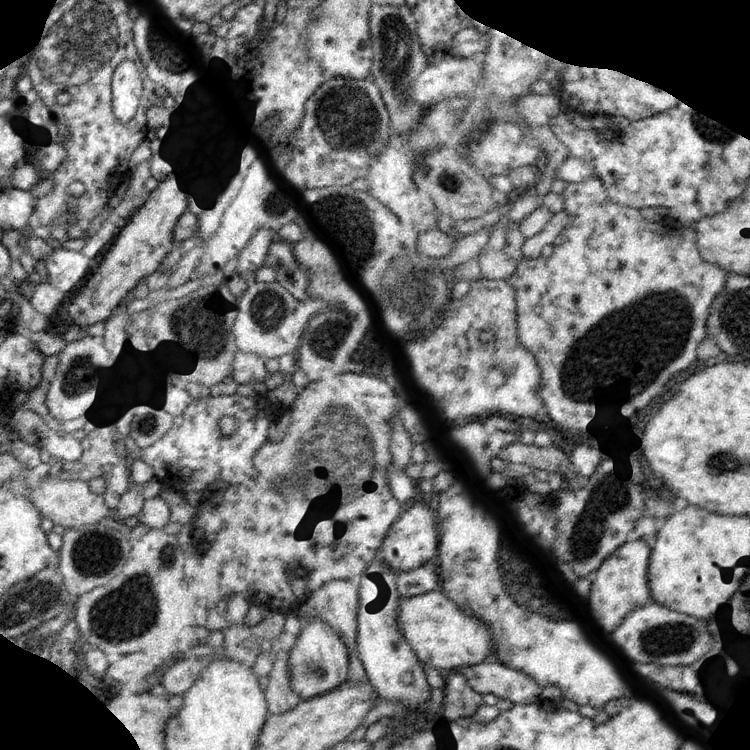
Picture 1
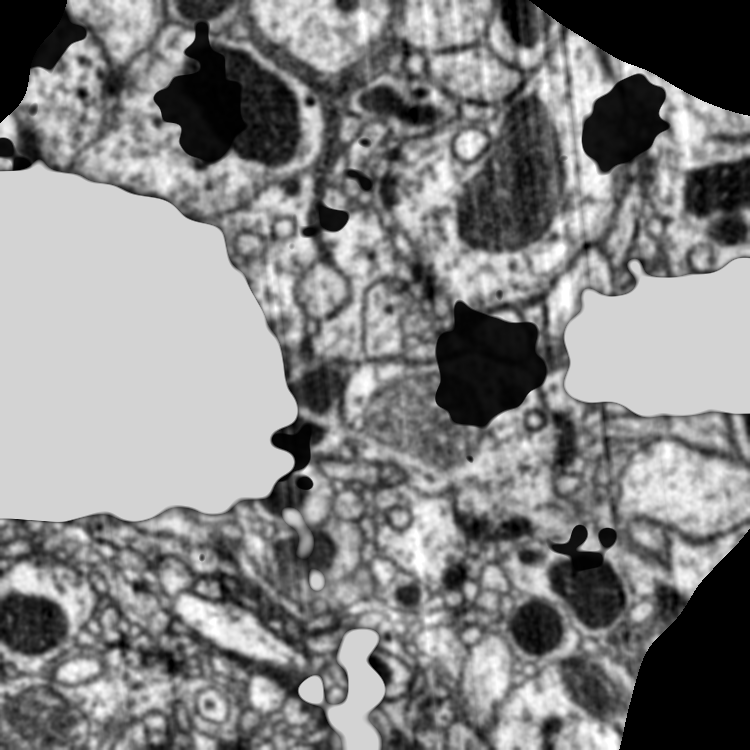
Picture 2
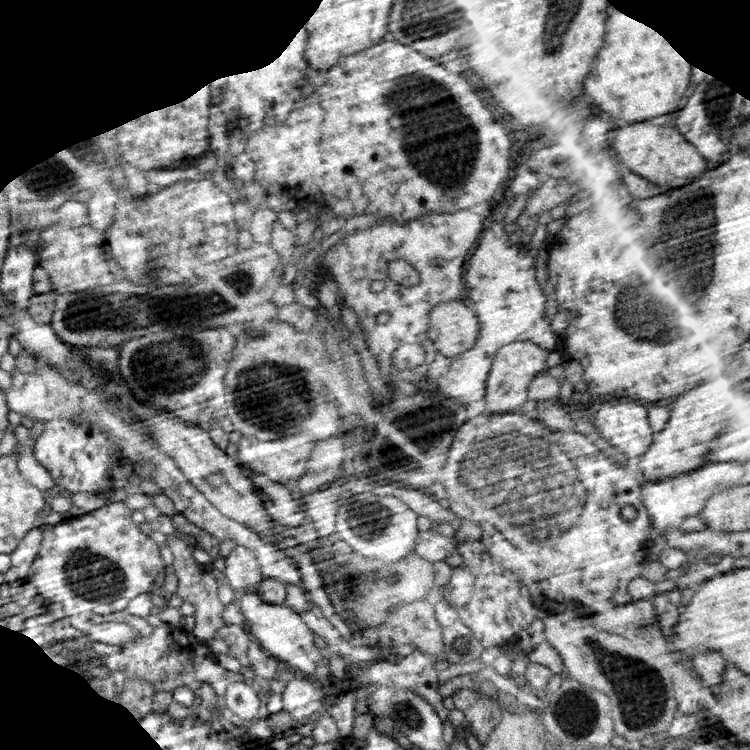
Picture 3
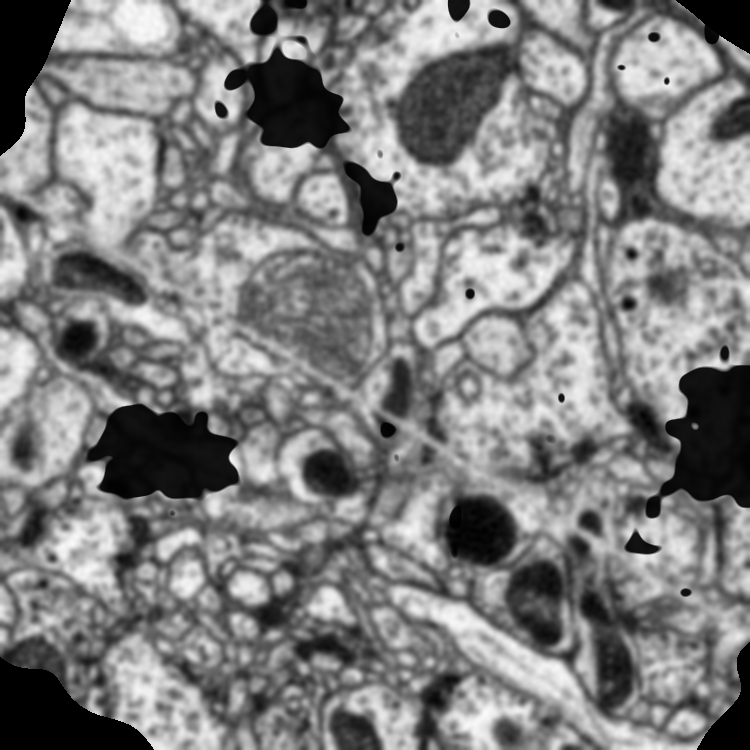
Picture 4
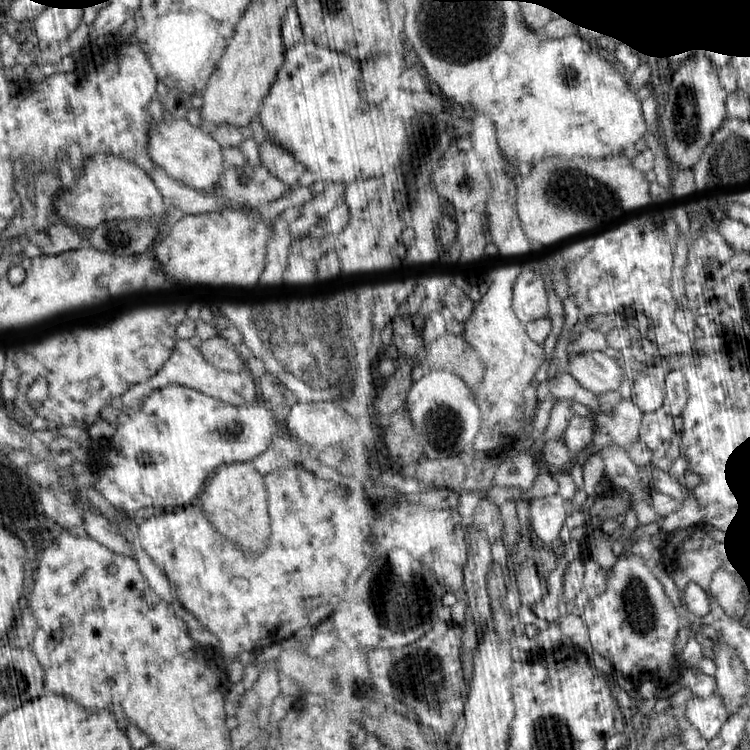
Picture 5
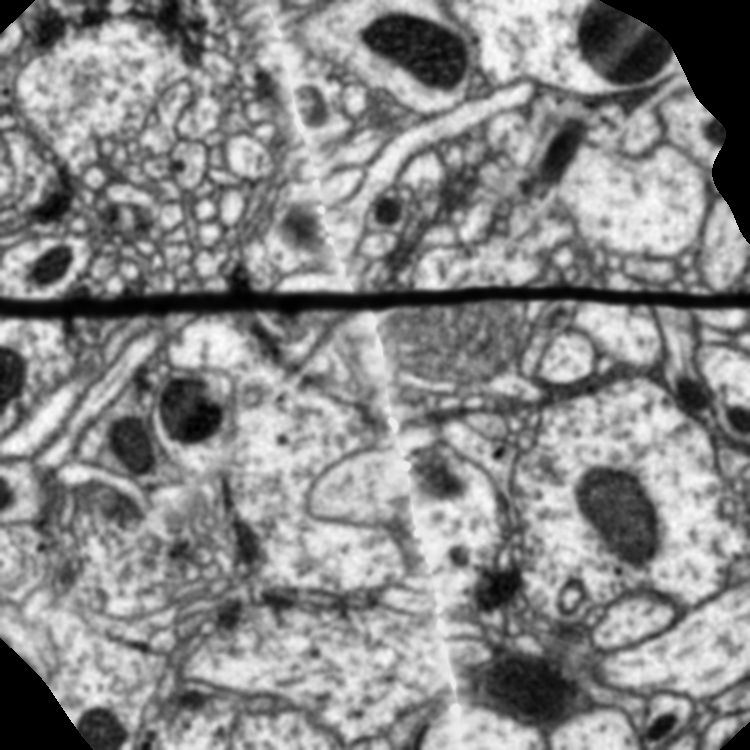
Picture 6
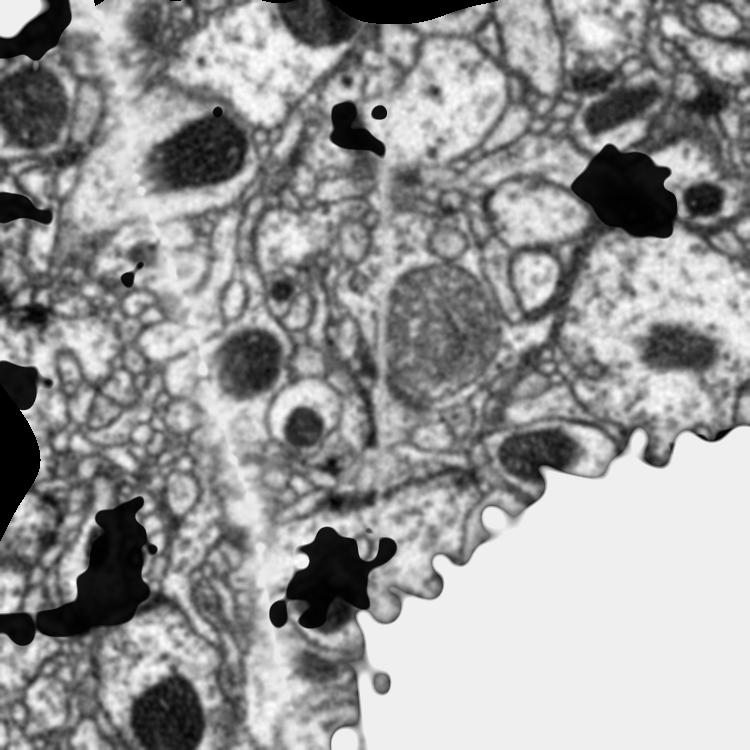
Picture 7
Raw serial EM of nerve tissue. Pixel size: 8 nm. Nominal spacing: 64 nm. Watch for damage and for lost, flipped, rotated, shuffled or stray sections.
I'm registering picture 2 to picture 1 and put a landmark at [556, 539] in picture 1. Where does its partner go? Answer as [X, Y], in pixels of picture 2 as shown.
[429, 141]

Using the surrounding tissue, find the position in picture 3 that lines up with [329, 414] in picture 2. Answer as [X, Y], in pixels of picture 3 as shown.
[431, 454]

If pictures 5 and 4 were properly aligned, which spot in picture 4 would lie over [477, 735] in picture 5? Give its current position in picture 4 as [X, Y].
[548, 668]

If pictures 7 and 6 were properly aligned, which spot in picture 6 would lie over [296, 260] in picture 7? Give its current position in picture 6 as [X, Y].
[419, 202]

